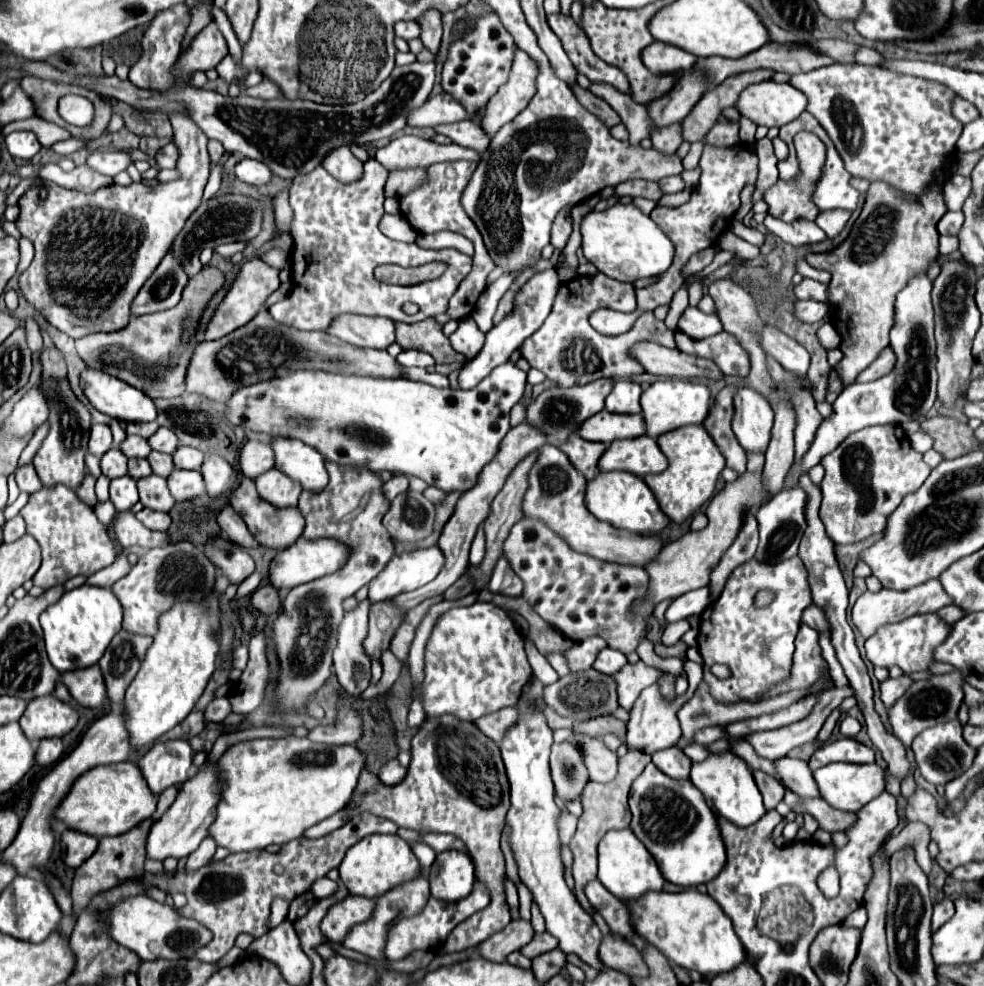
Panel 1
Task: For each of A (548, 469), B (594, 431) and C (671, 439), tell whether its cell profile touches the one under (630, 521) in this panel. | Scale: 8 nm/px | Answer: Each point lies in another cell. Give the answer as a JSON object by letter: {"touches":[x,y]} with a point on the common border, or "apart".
{"A":{"touches":[610,522]},"B":"apart","C":{"touches":[656,499]}}

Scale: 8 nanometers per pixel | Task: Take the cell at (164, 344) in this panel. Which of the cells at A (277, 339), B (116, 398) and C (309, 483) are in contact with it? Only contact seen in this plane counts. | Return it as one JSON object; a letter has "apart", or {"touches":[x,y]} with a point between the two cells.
{"A":{"touches":[187,365]},"B":{"touches":[122,381]},"C":"apart"}

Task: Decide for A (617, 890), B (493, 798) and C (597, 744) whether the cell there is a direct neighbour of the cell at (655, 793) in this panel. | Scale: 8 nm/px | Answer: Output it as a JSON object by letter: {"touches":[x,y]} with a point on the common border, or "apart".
{"A":{"touches":[649,852]},"B":"apart","C":"apart"}

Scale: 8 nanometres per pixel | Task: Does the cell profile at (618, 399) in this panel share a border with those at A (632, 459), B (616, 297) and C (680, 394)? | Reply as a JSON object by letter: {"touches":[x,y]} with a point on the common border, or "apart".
{"A":"apart","B":{"touches":[622,378]},"C":{"touches":[640,402]}}

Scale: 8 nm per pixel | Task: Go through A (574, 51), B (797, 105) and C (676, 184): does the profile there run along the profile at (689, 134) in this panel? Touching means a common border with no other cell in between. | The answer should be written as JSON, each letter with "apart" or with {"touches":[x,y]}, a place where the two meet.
{"A":"apart","B":{"touches":[748,86]},"C":"apart"}

